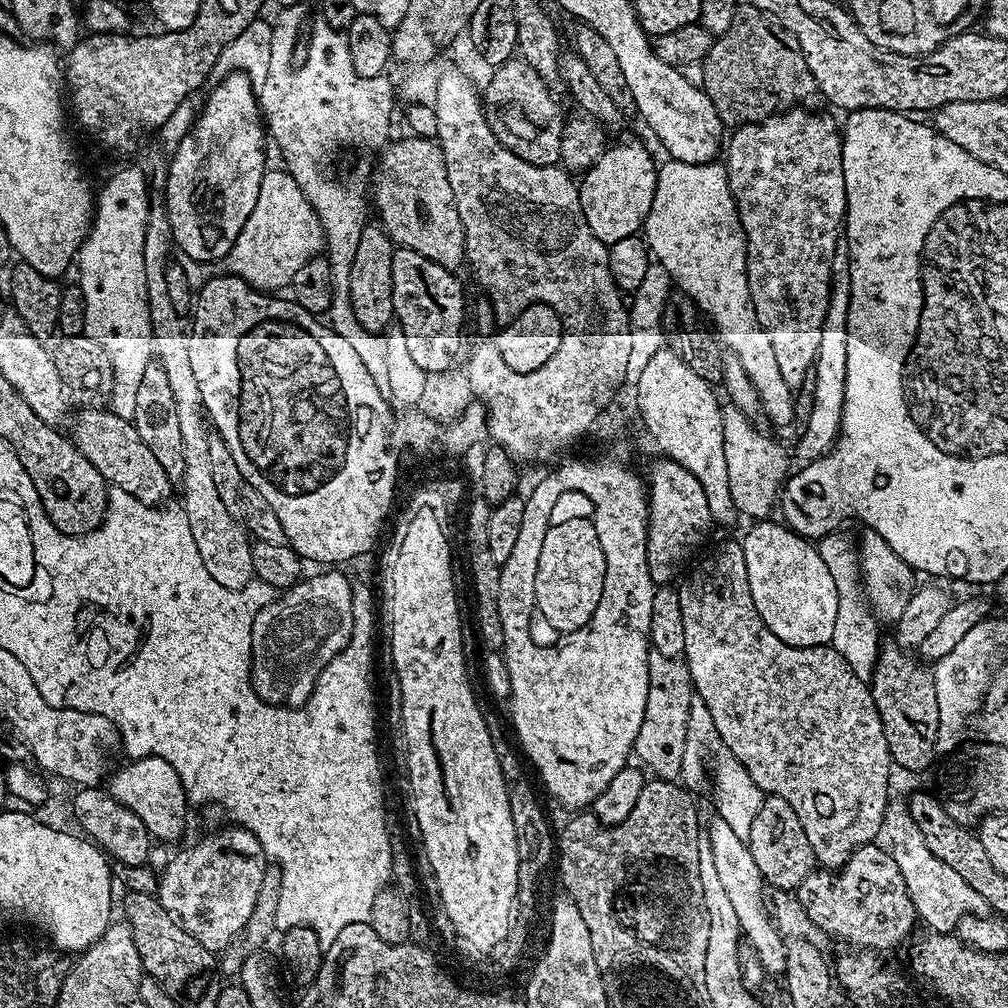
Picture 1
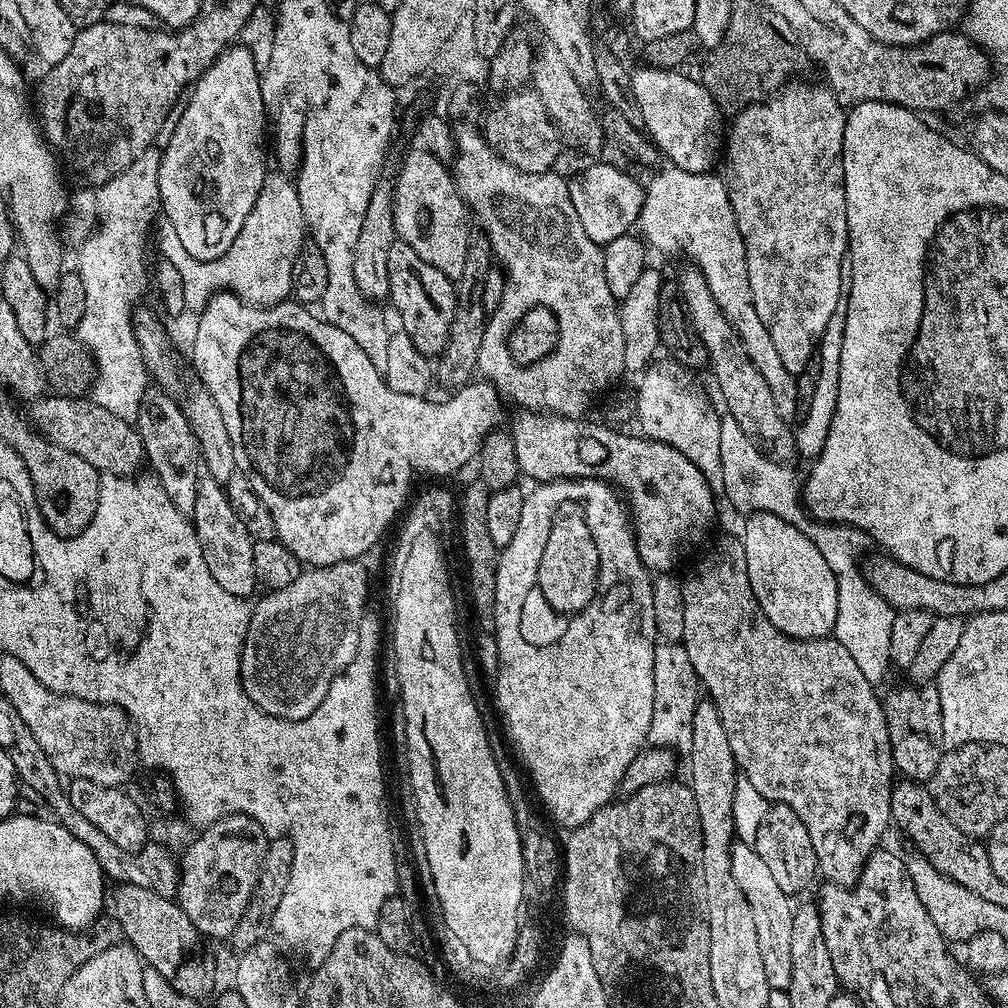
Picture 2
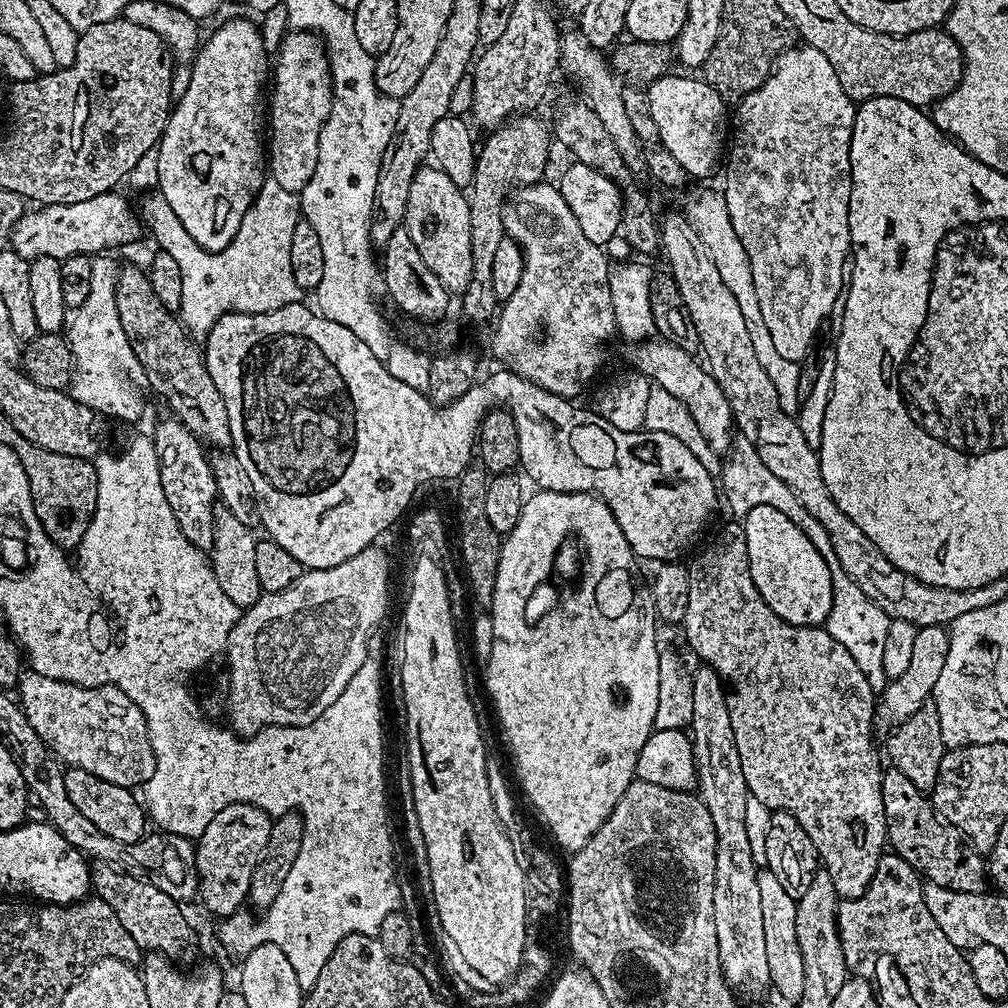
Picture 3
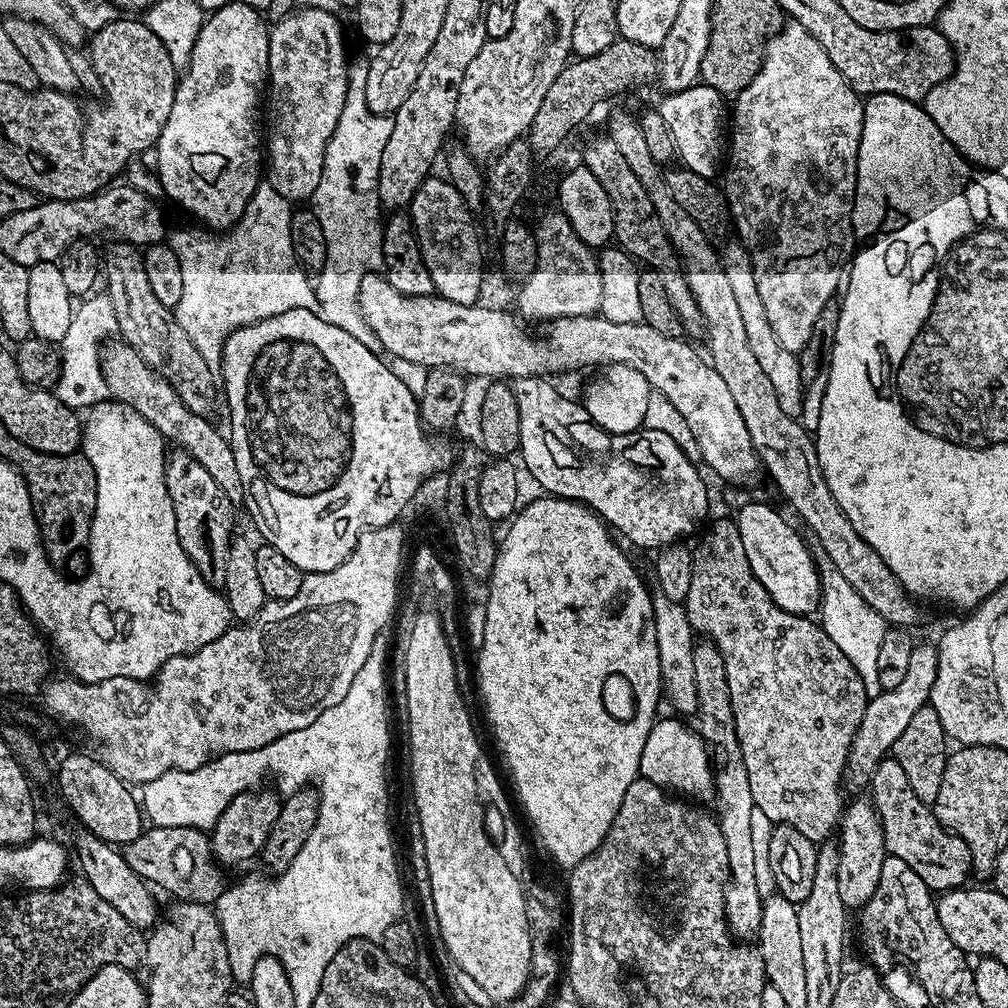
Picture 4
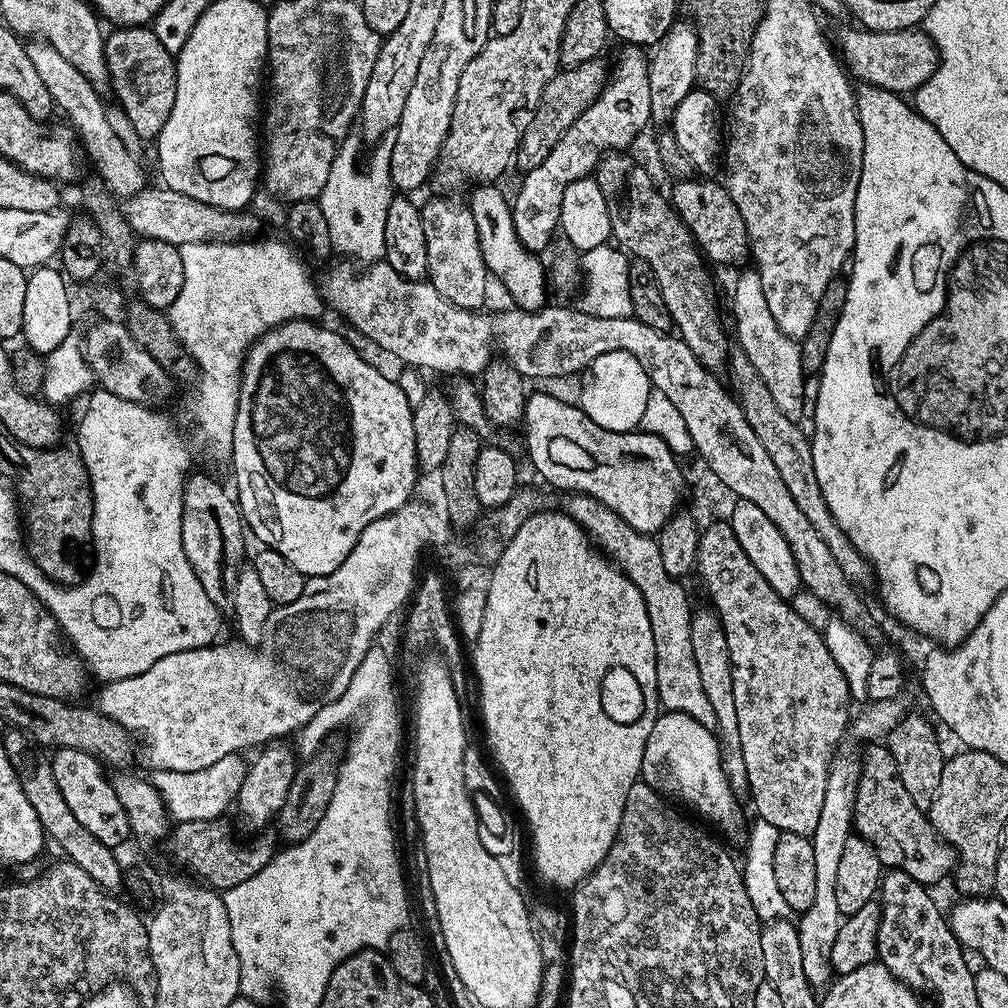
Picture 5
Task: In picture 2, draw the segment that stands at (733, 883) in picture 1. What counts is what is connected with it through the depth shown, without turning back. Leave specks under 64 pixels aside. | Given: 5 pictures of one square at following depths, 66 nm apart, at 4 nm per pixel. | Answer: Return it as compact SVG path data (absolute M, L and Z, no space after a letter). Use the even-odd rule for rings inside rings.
M748 842L732 845L732 873L734 882L742 890L754 918L754 931L758 934L758 950L762 953L762 970L766 970L768 986L773 990L787 990L792 985L792 959L790 958L790 934L792 933L793 901L770 874L766 862L758 858L755 847Z

